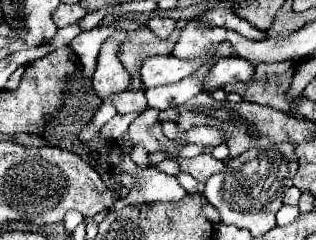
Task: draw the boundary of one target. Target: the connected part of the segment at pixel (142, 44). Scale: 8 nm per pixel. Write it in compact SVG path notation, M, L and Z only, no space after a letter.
M141 27L139 31L129 33L129 41L123 45L121 61L131 75L139 75L139 67L149 57L171 55L177 39L181 37L181 29L175 29L167 39L159 39L149 27Z

